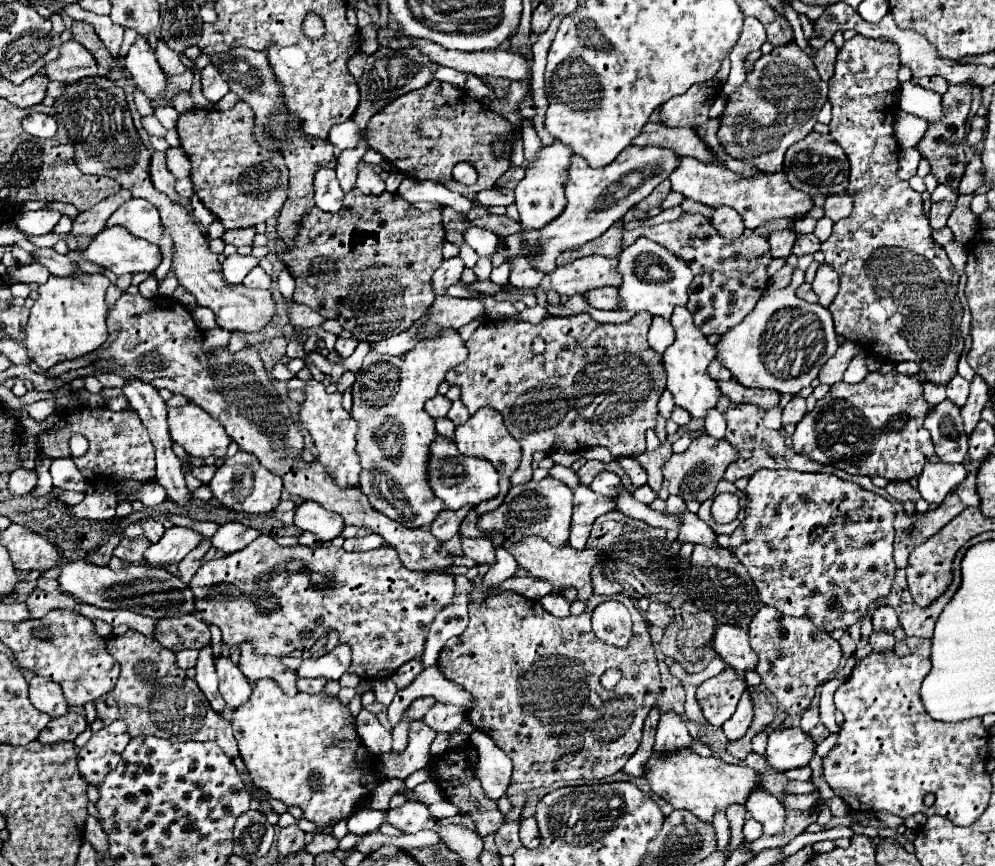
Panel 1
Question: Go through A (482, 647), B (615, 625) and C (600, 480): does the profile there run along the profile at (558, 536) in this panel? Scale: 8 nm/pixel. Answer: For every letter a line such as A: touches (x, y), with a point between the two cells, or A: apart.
A: apart
B: apart
C: apart

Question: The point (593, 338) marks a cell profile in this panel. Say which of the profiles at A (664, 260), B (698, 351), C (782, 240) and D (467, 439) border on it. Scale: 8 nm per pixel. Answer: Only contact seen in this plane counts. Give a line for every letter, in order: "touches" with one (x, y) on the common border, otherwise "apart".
A: touches (645, 311)
B: touches (665, 371)
C: apart
D: touches (502, 420)

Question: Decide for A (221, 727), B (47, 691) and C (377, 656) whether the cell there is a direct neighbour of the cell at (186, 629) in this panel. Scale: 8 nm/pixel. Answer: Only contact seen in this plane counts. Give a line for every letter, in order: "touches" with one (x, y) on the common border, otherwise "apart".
A: touches (165, 646)
B: apart
C: touches (201, 618)

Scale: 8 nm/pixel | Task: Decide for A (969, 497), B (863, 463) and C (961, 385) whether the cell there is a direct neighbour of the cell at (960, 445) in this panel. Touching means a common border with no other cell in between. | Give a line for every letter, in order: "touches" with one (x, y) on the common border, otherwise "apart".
A: apart
B: touches (930, 435)
C: touches (953, 404)

